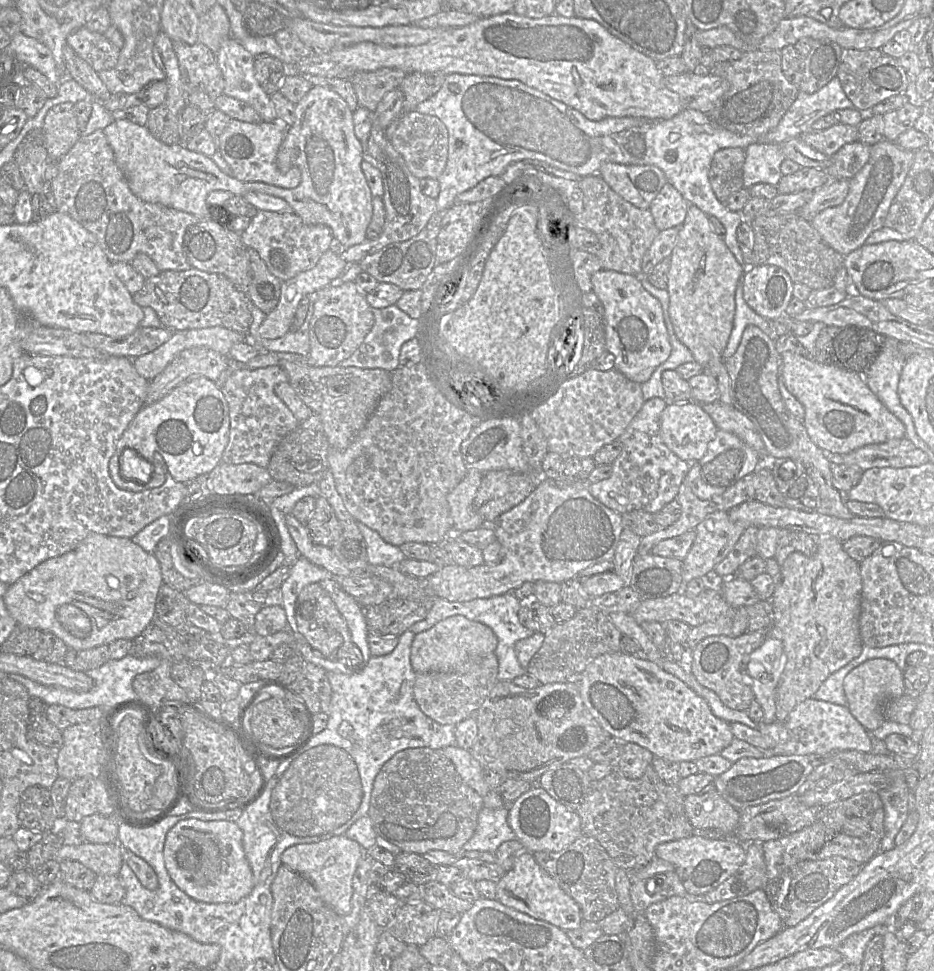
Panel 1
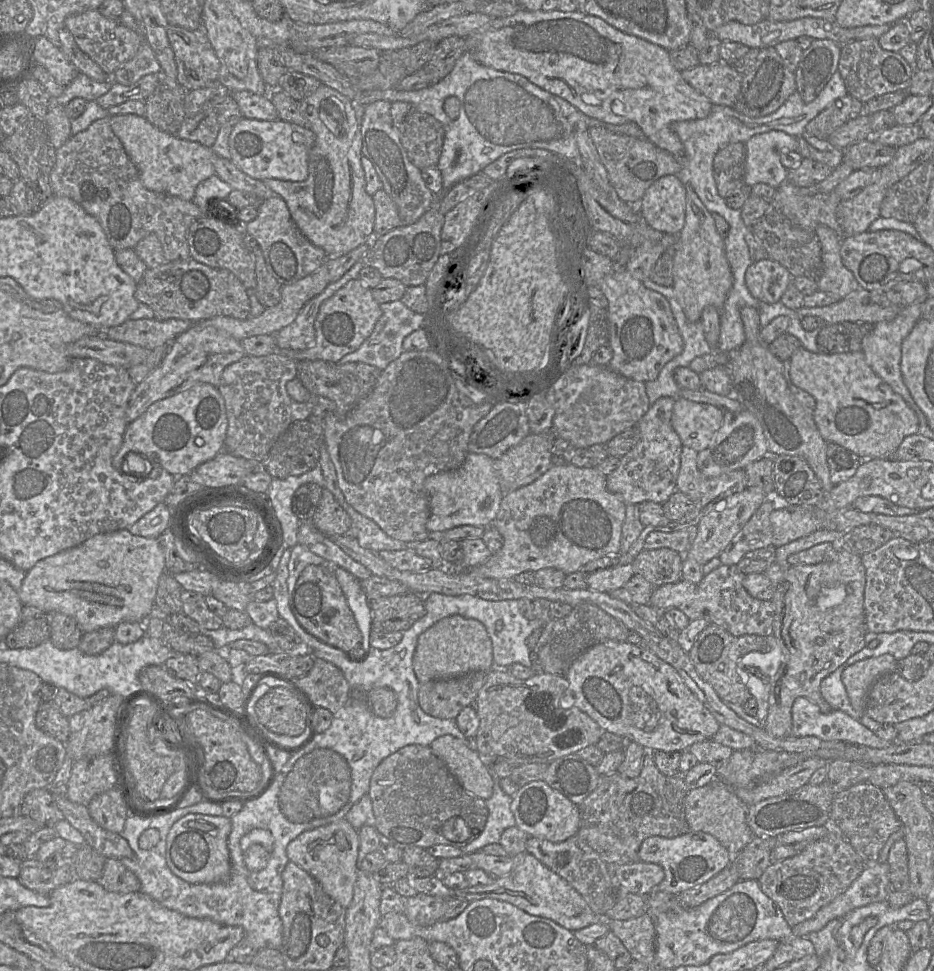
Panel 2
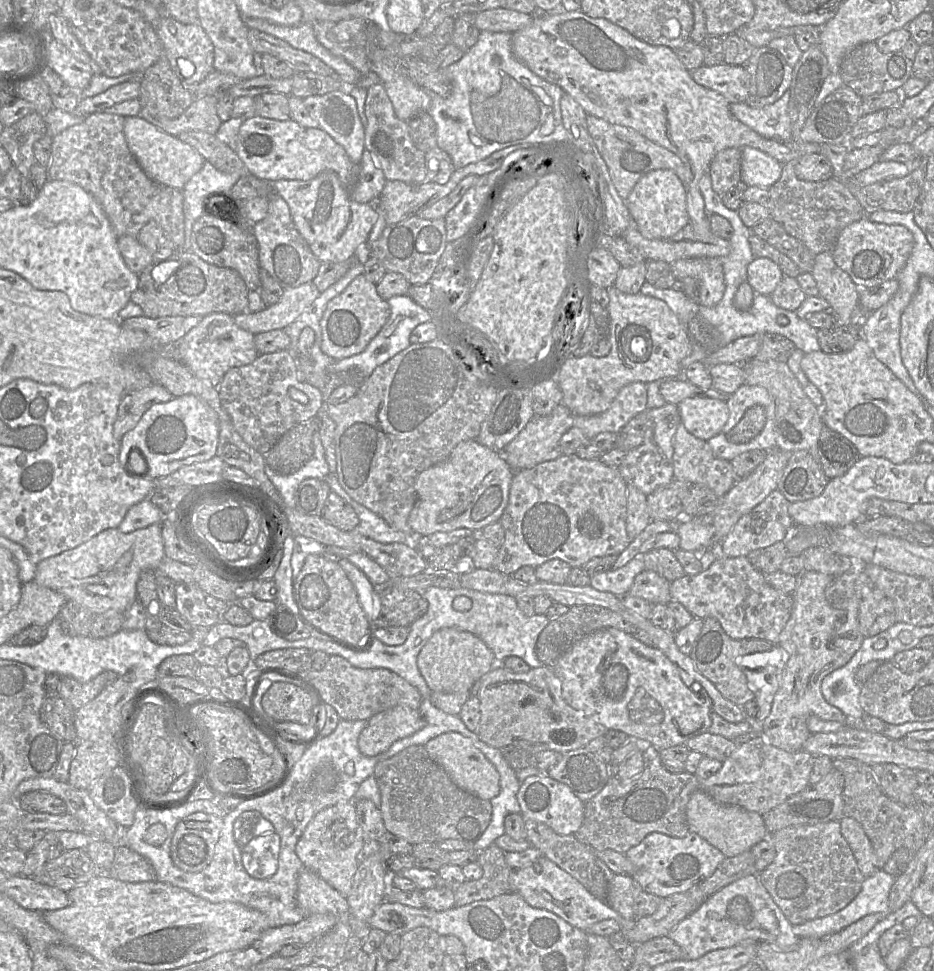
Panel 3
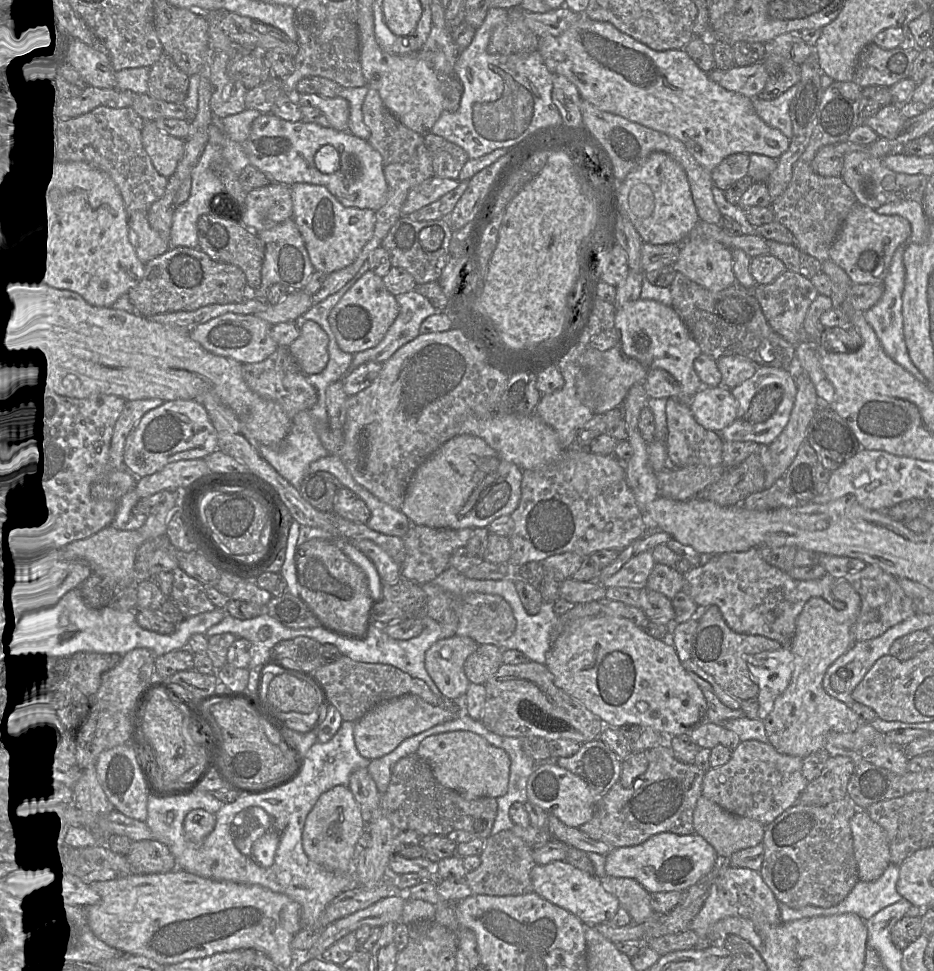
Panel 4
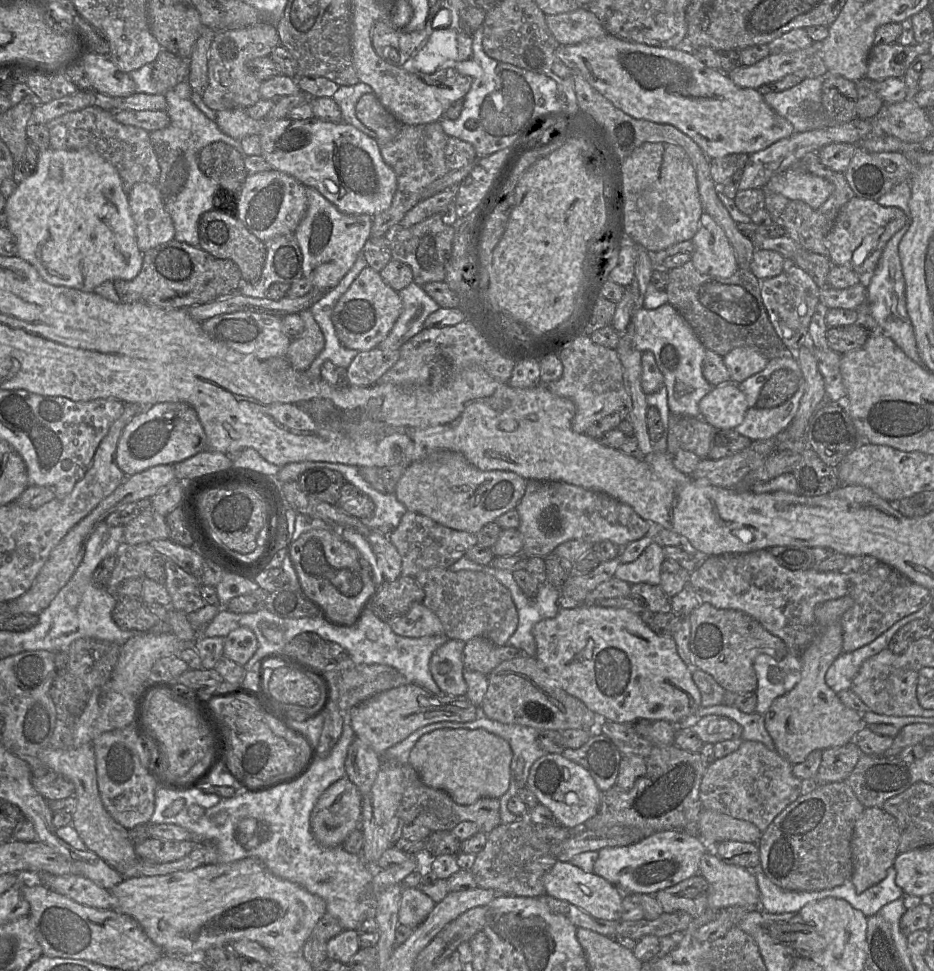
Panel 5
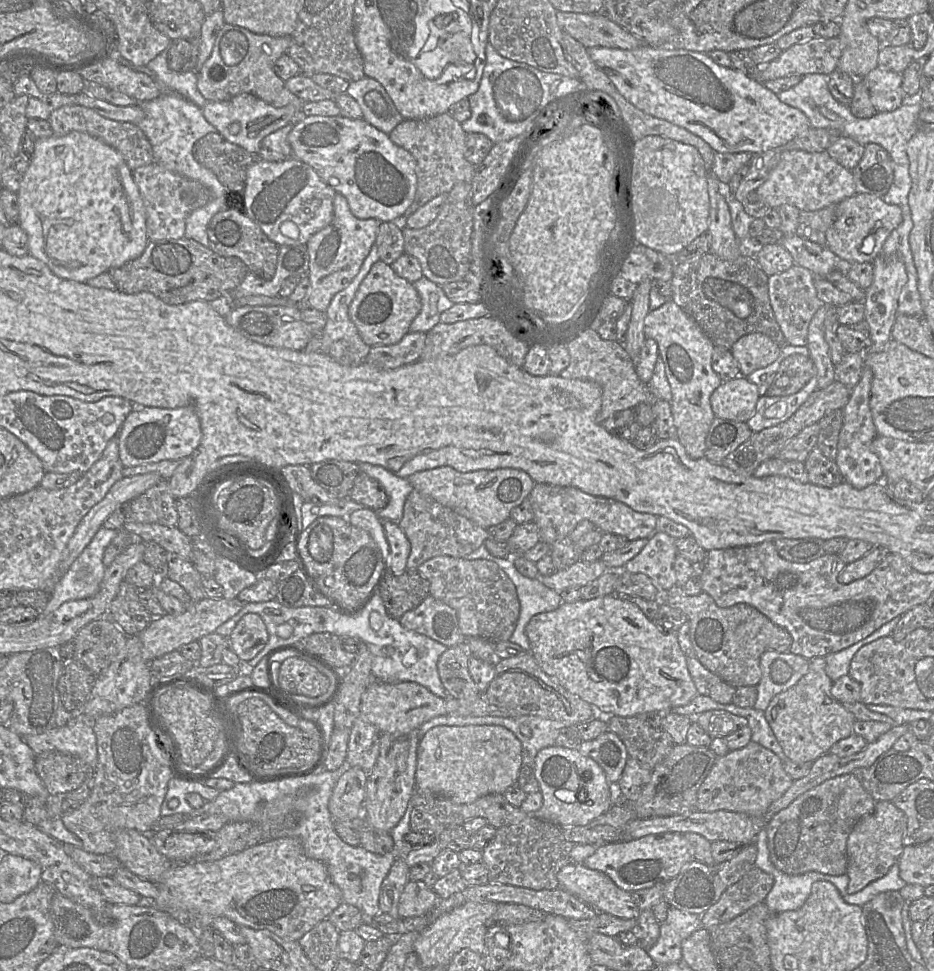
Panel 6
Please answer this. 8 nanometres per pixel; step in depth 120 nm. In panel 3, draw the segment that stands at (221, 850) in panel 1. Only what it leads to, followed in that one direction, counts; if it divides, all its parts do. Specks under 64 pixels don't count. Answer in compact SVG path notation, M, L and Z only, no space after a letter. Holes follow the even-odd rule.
M195 812L175 828L170 846L172 862L186 872L199 872L212 860L223 827L223 817Z

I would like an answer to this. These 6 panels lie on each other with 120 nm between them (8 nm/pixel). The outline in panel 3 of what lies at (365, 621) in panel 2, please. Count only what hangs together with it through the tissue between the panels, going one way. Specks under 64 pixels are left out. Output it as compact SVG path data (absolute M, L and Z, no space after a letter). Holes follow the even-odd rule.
M331 557L341 566L349 580L354 585L359 602L368 618L367 629L374 628L373 622L377 619L381 609L378 590L355 565L344 558Z

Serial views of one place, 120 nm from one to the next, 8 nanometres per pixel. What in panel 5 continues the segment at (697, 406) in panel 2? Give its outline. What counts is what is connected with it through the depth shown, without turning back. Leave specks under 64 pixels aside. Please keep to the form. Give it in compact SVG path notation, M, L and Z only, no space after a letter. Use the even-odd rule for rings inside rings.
M733 382L713 387L699 402L700 417L719 429L735 429L748 408L744 393Z

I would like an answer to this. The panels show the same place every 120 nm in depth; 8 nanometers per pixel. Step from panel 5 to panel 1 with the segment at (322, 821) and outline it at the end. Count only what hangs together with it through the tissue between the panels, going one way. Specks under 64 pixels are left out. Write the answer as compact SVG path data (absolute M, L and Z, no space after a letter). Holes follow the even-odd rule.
M346 835L332 836L315 843L301 843L288 847L281 855L282 864L307 879L322 900L338 915L345 917L352 909L353 876L364 855L359 843Z

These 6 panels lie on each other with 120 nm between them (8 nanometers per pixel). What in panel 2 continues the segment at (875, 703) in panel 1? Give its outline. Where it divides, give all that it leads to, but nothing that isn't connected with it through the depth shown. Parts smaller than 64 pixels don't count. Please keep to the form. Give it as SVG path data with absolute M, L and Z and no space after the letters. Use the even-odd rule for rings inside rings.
M891 654L858 661L842 674L852 707L862 715L865 714L868 693L875 681L882 675L897 671L897 661Z

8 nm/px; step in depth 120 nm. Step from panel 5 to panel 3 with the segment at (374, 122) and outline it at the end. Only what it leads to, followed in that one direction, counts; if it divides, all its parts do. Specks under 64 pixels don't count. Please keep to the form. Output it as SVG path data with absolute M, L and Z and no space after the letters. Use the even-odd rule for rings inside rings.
M382 83L374 84L367 89L365 116L367 126L364 130L364 147L382 169L386 180L399 180L408 184L421 184L428 181L425 153L414 145L407 121L403 121L395 115L391 100Z

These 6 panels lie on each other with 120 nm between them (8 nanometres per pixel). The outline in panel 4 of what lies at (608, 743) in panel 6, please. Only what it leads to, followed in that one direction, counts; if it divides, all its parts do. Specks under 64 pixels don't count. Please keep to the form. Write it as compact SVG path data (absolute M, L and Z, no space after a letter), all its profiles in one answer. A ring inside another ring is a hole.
M596 739L582 744L573 756L559 758L556 764L581 777L598 799L619 781L621 763L608 746Z

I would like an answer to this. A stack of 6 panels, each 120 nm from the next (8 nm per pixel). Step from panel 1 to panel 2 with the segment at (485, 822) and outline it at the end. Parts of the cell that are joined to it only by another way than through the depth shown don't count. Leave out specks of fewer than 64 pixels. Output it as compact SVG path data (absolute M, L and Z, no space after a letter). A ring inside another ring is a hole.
M494 778L493 794L485 801L488 818L484 830L478 838L462 848L463 855L470 855L489 844L499 843L503 832L509 827L516 826L511 811L512 796L502 790L499 778Z

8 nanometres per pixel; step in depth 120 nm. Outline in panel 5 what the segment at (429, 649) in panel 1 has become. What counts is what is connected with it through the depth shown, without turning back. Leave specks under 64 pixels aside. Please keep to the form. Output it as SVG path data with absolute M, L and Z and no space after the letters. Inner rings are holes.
M449 639L431 656L429 669L433 680L445 695L464 696L467 684L463 677L465 642Z

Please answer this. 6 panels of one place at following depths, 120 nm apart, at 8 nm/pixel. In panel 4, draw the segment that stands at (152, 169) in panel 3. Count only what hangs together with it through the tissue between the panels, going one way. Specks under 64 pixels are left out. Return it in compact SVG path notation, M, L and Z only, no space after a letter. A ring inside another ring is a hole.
M144 121L142 145L156 171L166 178L175 172L184 153L184 140L161 131L154 121Z

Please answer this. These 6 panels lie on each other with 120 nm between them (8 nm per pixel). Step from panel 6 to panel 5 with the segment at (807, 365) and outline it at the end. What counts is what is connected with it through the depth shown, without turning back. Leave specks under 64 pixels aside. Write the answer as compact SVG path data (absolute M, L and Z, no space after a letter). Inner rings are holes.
M788 370L776 371L760 389L754 407L769 409L782 405L797 389L798 381Z

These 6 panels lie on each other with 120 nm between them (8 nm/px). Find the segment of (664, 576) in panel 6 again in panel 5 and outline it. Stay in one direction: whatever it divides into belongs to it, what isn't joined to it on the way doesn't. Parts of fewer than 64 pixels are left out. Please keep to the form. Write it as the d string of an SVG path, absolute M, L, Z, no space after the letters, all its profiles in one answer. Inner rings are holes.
M654 541L636 560L630 563L621 563L616 569L614 577L629 584L659 585L661 565L664 560L663 546Z

